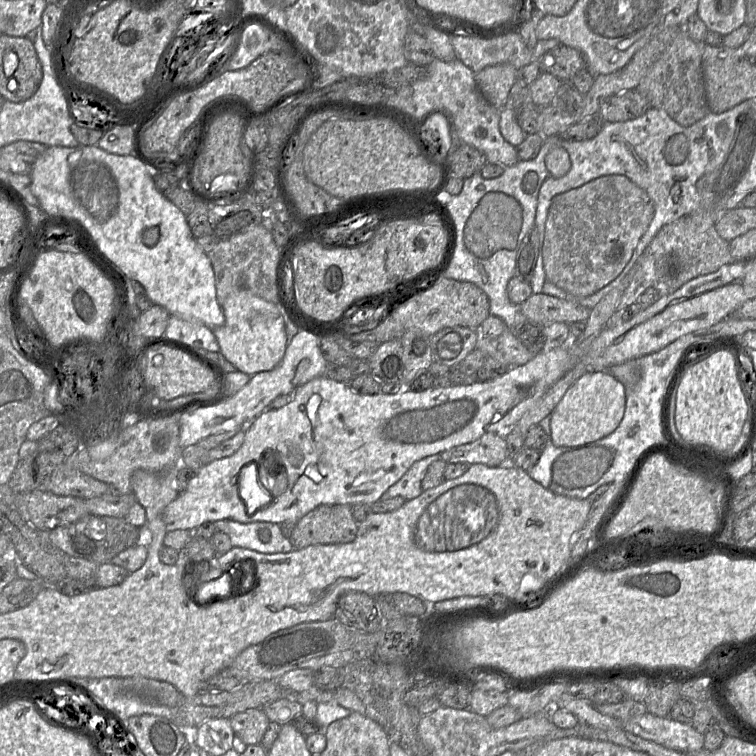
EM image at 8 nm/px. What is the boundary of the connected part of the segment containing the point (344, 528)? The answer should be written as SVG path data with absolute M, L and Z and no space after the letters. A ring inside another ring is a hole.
M320 504L301 517L289 538L295 549L316 544L342 544L352 542L359 523L354 519L351 506L346 504Z

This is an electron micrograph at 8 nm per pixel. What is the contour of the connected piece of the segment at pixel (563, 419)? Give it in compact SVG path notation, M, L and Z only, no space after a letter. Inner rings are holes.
M609 371L586 372L566 391L551 413L552 442L558 447L579 447L595 442L616 430L625 407L625 387Z

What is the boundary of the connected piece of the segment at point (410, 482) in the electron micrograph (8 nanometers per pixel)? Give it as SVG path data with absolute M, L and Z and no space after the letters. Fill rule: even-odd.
M430 455L416 461L408 471L382 495L381 499L402 497L406 500L411 500L418 497L423 492L421 481L425 472L428 466L436 460L440 460L440 455Z

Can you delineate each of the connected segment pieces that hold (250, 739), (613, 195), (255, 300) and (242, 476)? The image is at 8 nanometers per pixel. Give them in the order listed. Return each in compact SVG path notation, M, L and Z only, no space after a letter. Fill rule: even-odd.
M262 708L236 713L229 720L235 735L246 745L260 744L270 723Z
M606 175L557 195L549 207L541 253L546 280L575 297L594 294L625 269L653 218L648 194L623 175Z
M249 291L232 292L222 306L224 325L212 329L222 355L237 370L252 376L275 368L287 348L286 326L283 313L276 303L266 301Z
M252 462L246 464L239 474L239 495L245 502L248 514L258 511L271 501L270 492L262 485L259 465Z

